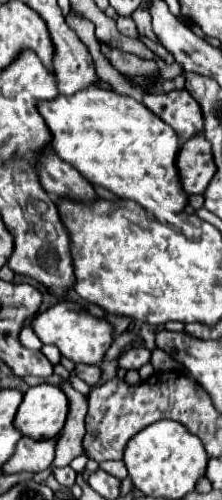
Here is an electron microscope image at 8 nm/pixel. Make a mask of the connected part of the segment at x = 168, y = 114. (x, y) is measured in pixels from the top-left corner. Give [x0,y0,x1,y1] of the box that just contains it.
[142,88,204,142]

